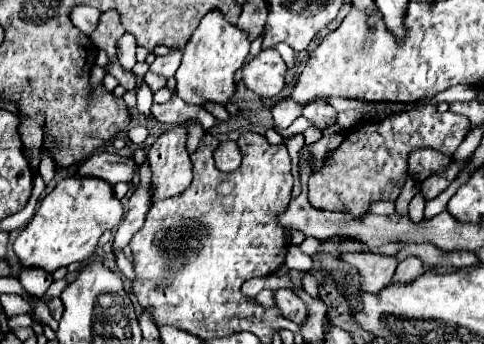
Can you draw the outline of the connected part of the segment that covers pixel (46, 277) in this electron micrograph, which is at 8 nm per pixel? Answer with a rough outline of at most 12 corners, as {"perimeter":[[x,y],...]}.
{"perimeter":[[21,270],[21,286],[43,296],[53,282],[51,274]]}

